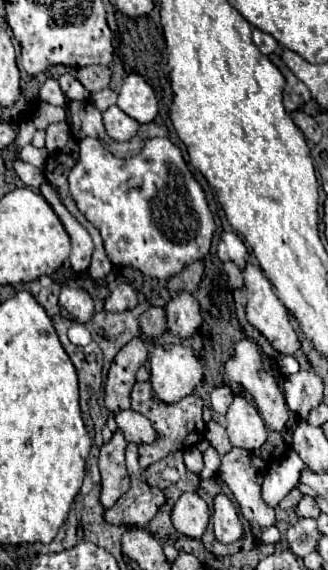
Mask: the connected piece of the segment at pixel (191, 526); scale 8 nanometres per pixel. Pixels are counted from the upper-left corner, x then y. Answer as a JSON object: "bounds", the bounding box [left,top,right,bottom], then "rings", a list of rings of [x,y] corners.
{"bounds":[171,494,209,538],"rings":[[[183,494],[171,512],[171,520],[177,532],[189,538],[201,538],[209,524],[207,502],[197,494]]]}

